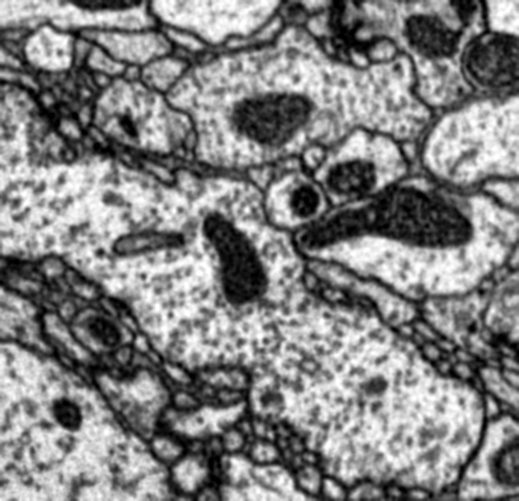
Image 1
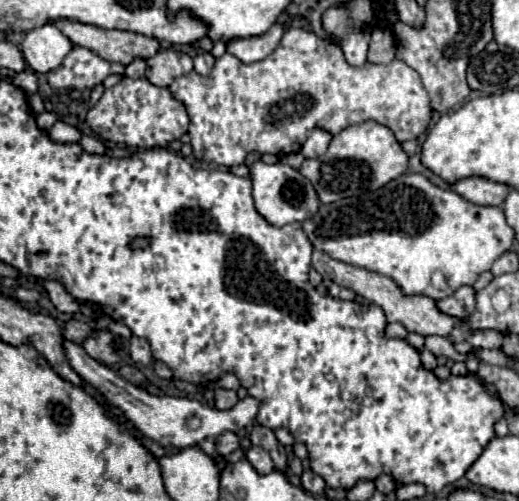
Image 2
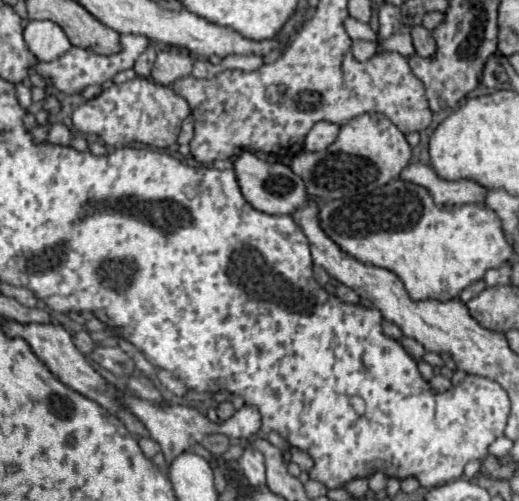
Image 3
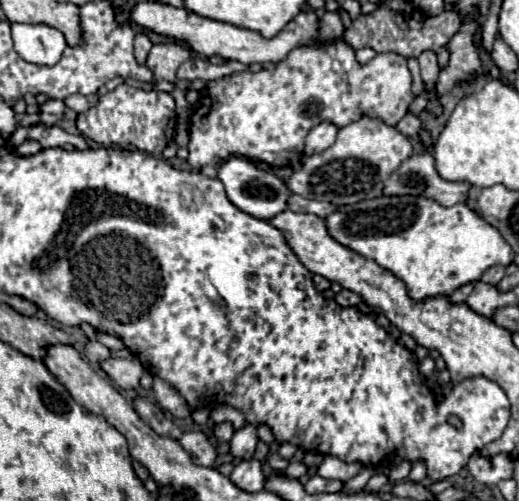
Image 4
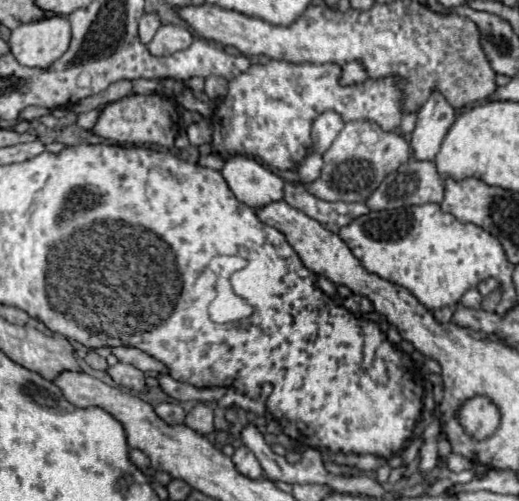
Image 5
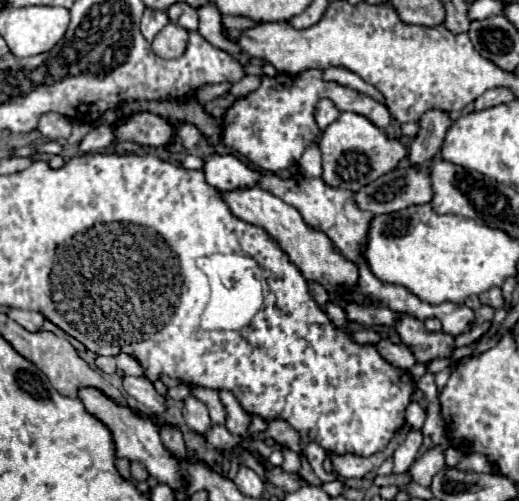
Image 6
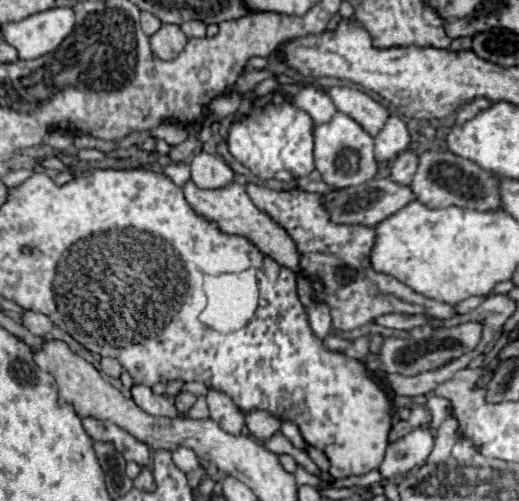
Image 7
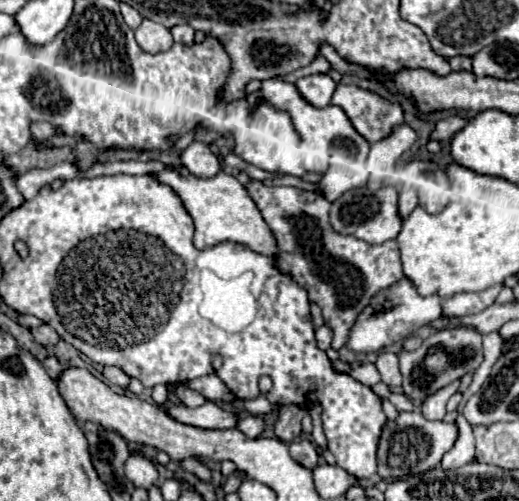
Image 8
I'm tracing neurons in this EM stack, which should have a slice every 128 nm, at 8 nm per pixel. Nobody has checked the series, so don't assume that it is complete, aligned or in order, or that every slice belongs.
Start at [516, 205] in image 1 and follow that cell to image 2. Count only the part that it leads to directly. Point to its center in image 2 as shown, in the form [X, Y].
[479, 191]

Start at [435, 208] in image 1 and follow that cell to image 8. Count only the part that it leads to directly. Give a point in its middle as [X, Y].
[467, 248]

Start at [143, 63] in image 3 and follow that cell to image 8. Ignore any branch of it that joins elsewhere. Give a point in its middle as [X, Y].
[132, 18]

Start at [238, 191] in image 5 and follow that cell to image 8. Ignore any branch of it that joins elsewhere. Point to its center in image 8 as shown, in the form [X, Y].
[199, 160]

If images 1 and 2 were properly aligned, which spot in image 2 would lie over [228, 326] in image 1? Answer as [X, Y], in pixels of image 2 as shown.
[232, 321]

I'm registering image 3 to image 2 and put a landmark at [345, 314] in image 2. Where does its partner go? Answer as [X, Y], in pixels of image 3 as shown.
[348, 311]

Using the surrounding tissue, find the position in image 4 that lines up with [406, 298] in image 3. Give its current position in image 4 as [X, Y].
[404, 294]

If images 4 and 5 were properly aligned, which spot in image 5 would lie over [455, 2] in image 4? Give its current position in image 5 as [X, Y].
[465, 11]

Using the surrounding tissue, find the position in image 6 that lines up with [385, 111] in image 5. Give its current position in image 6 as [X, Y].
[384, 105]

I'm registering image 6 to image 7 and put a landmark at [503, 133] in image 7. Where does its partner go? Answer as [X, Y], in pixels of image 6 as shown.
[502, 138]

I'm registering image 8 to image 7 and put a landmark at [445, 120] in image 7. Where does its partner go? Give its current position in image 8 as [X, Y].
[440, 126]

